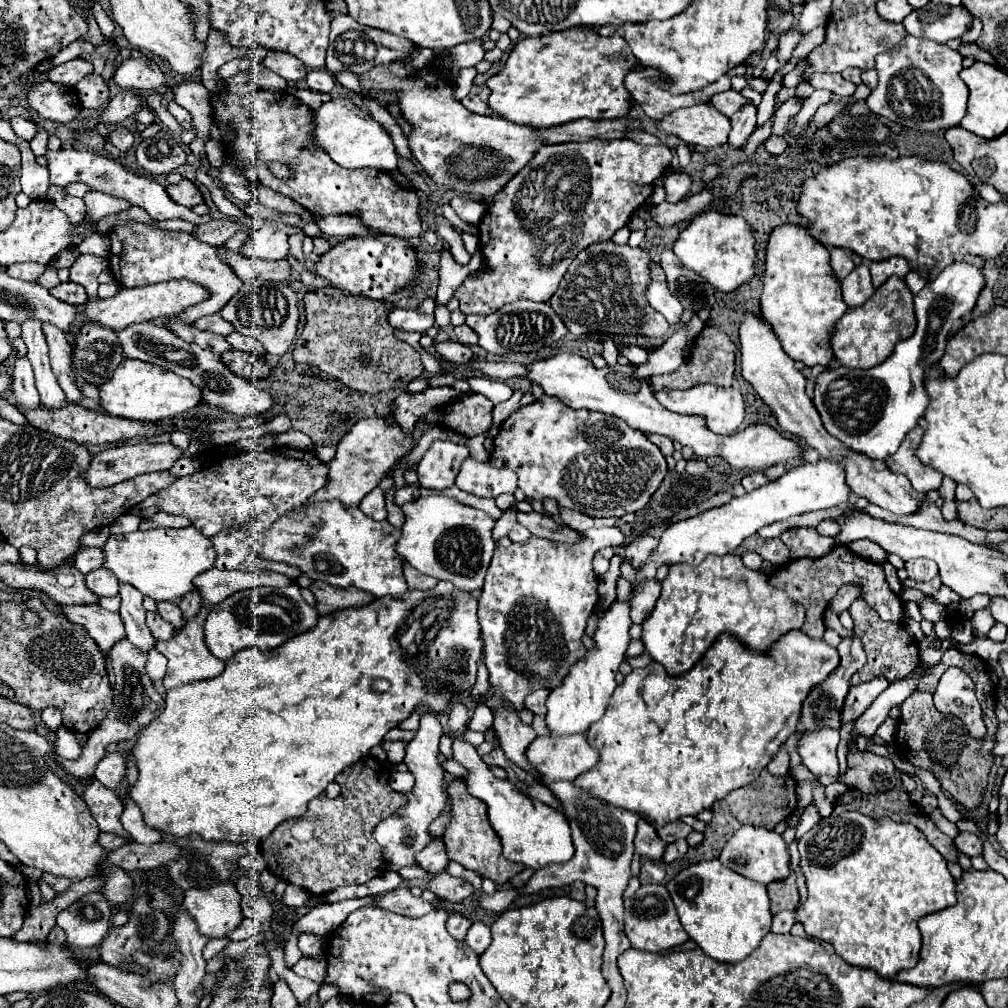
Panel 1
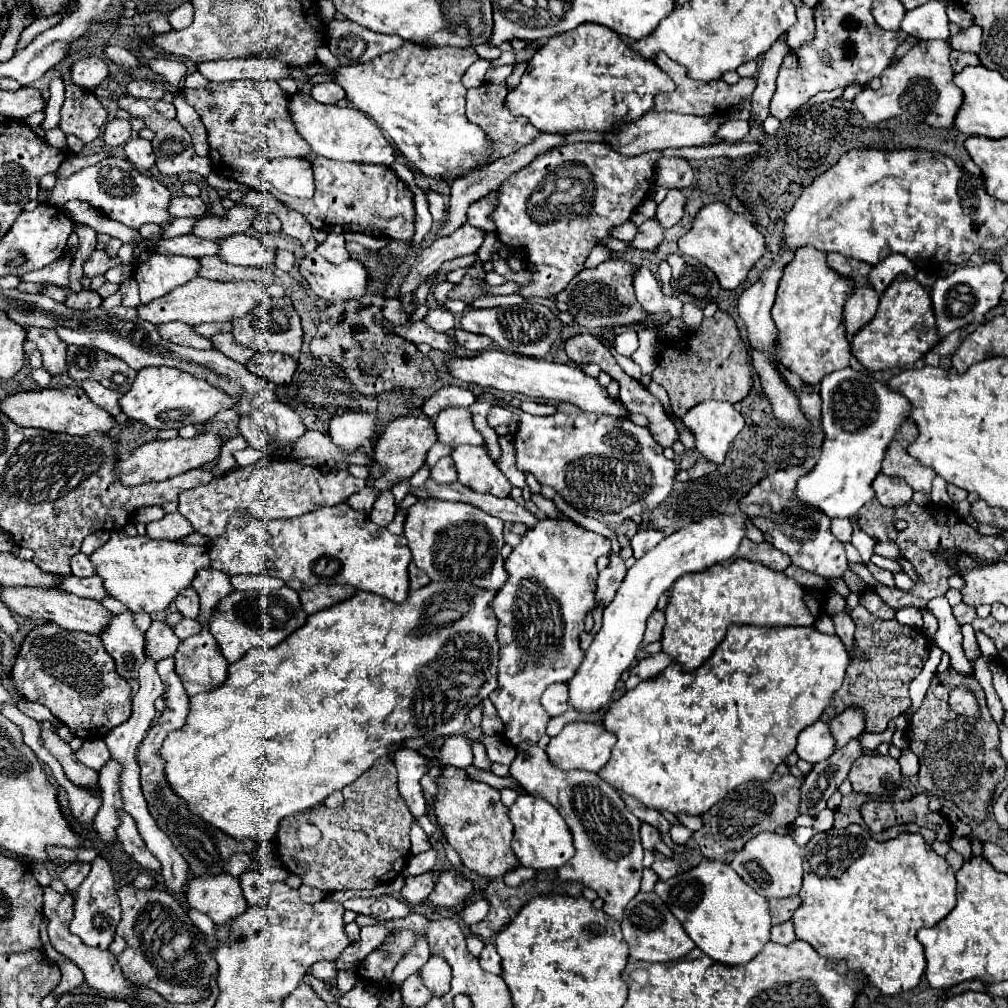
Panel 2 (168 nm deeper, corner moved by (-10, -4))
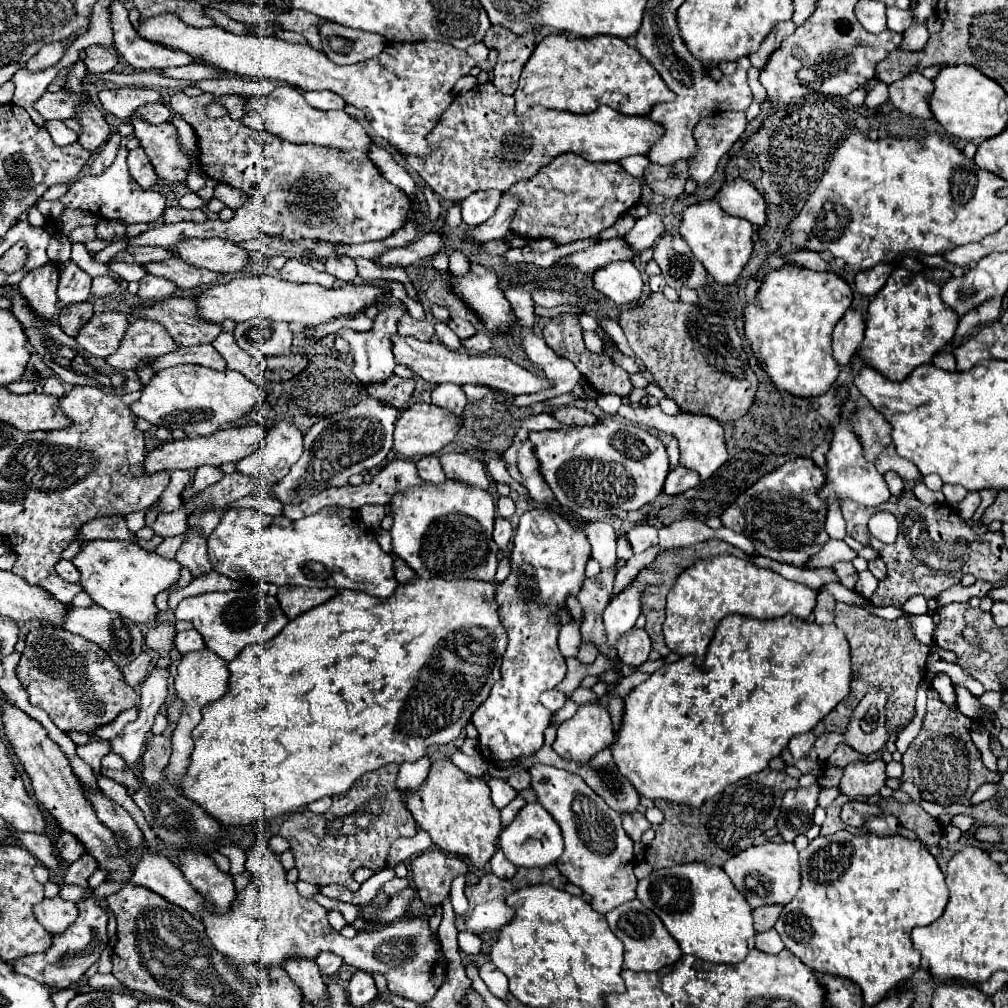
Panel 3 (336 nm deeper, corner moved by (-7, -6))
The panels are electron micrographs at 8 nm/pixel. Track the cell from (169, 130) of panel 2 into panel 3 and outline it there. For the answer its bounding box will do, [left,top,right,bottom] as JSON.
[132,118,190,182]

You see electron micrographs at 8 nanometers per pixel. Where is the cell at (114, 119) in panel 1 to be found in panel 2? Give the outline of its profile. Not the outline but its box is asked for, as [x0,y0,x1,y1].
[103,118,131,148]

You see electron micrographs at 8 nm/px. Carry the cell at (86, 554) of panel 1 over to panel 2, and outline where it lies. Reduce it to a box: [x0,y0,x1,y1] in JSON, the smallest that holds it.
[71,552,95,576]

